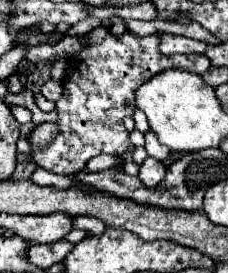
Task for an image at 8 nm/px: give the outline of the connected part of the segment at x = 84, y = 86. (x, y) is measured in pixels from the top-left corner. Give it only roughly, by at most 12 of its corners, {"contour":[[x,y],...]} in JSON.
{"contour":[[106,27],[66,59],[60,135],[36,165],[70,177],[124,155],[134,87],[166,69],[202,75],[166,57],[156,37]]}

